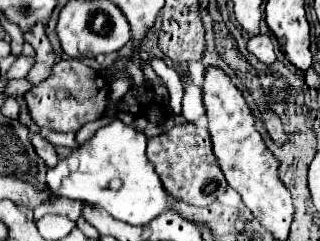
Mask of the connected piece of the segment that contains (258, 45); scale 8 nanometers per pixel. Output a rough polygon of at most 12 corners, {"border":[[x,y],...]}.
{"border":[[267,34],[249,38],[247,50],[263,64],[275,62],[273,42]]}

